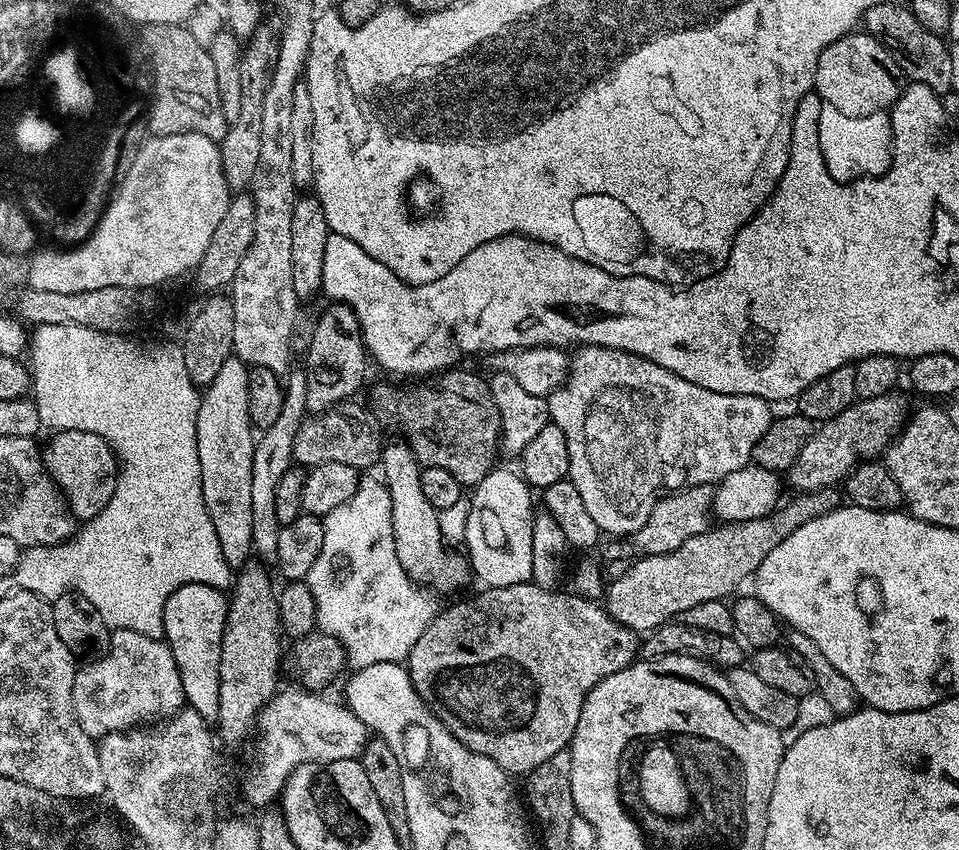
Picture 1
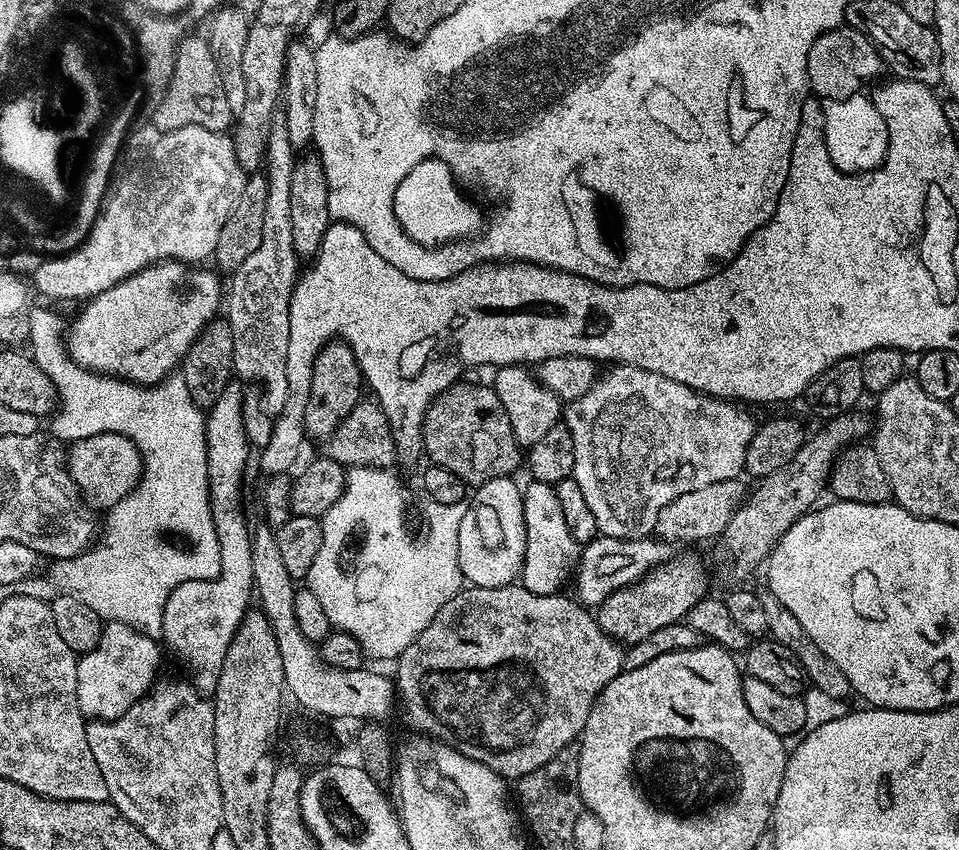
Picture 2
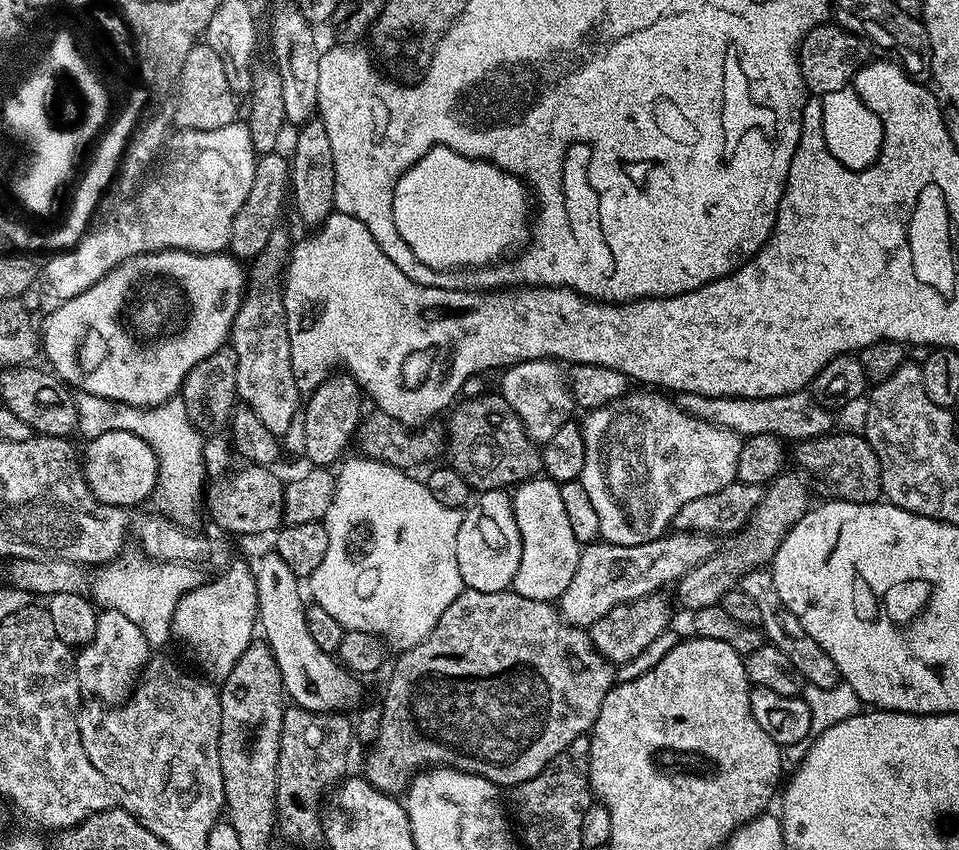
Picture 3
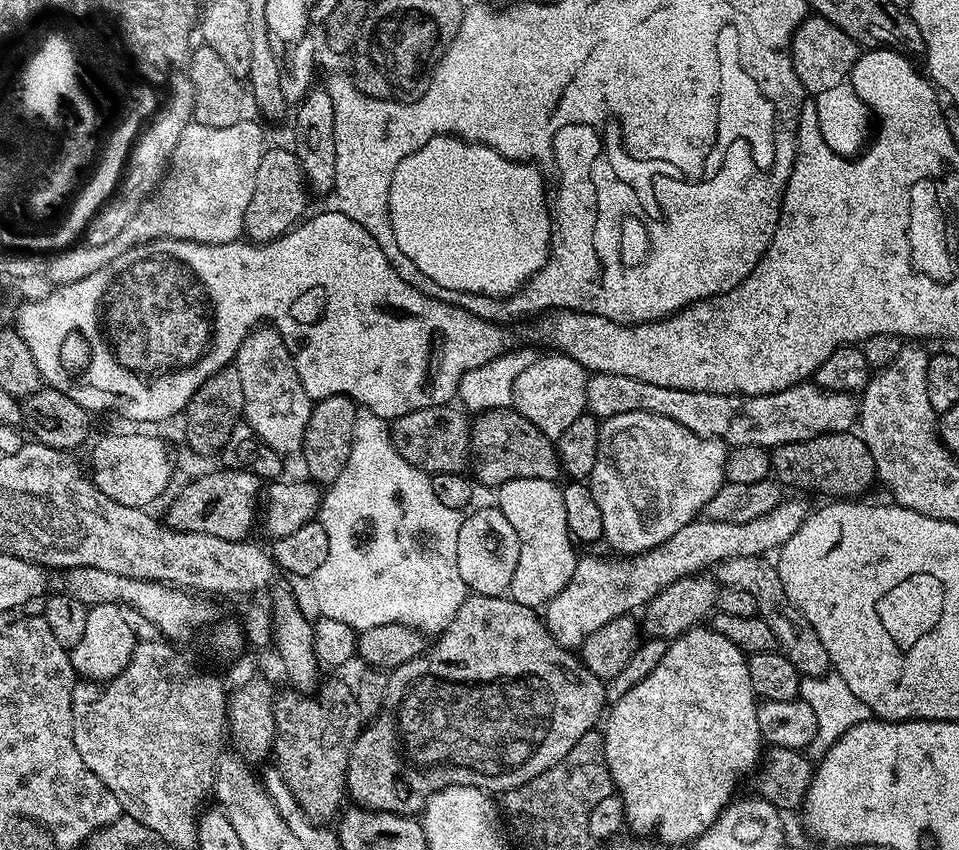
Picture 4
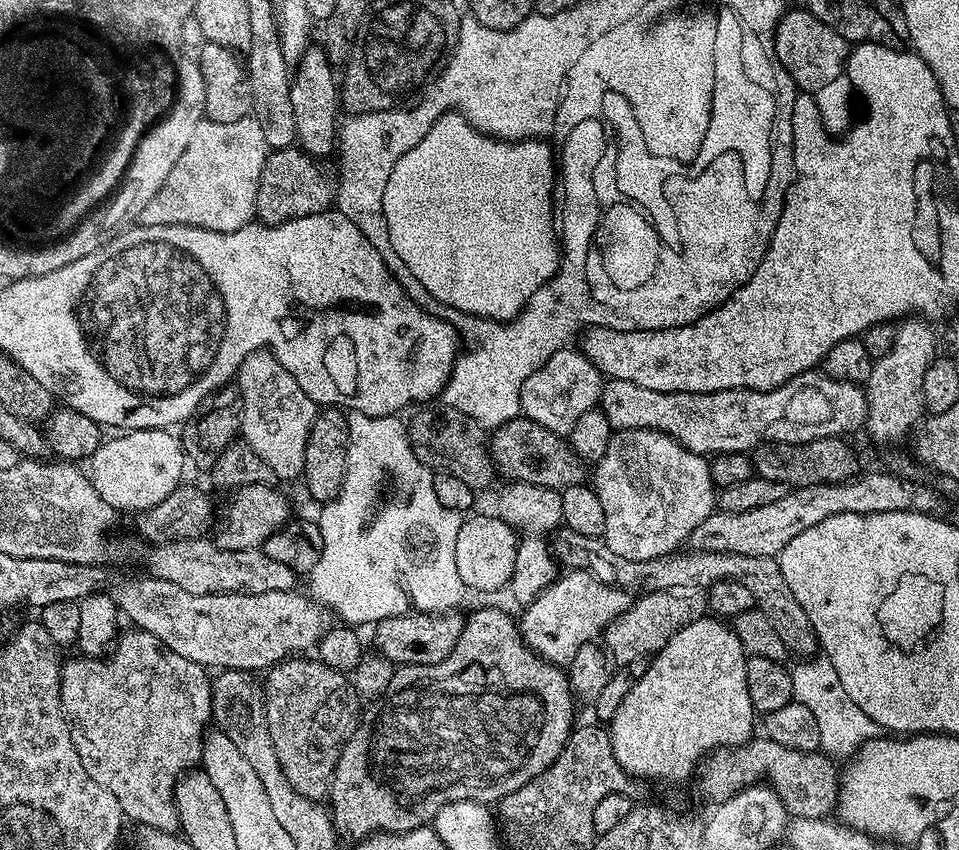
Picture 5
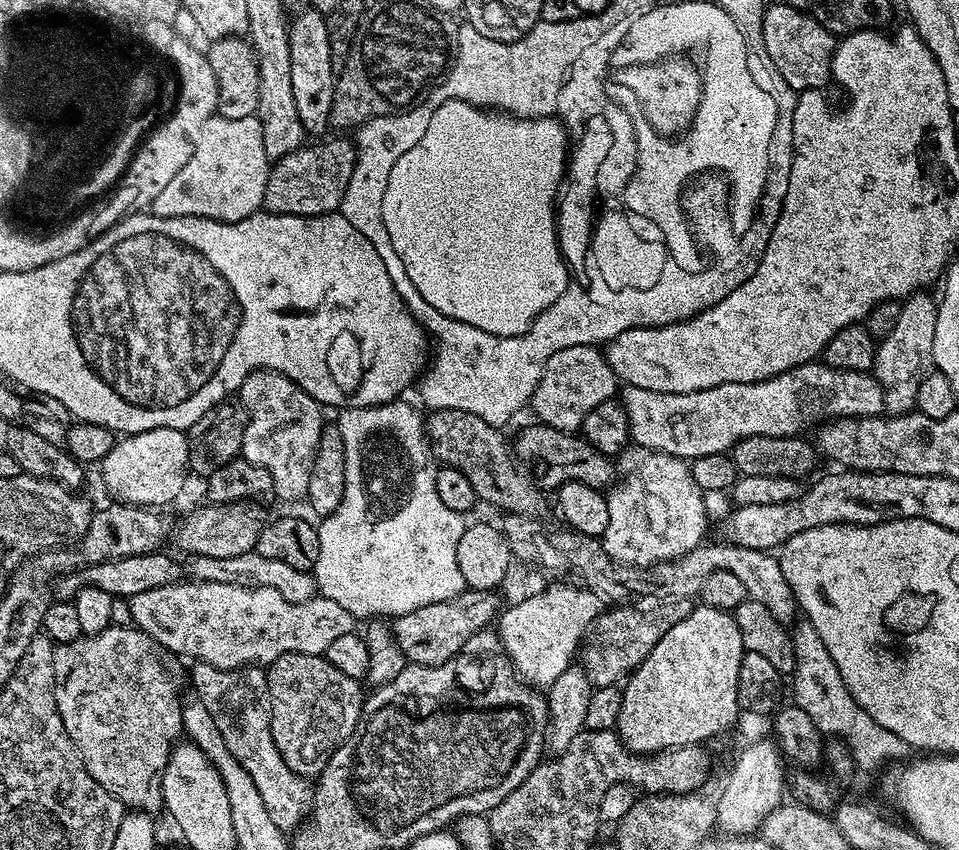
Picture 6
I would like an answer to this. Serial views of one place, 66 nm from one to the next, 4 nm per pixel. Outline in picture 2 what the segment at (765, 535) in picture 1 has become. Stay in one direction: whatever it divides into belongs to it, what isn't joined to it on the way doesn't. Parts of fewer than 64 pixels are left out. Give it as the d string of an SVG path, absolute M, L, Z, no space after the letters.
M679 556L660 564L638 583L610 594L599 604L594 615L607 636L624 646L642 642L642 638L654 634L654 630L662 630L662 626L681 623L692 607L704 599L709 588L703 562L696 556Z

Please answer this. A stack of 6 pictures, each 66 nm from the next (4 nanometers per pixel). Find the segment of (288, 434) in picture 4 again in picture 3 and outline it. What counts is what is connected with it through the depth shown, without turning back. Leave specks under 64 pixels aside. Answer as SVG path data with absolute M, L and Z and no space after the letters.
M281 226L274 229L270 242L266 242L266 250L262 250L262 254L251 261L244 299L240 302L230 333L230 346L238 362L236 395L243 407L252 411L279 438L284 437L302 408L302 395L292 369L290 338L284 321L282 277L290 255L286 228Z

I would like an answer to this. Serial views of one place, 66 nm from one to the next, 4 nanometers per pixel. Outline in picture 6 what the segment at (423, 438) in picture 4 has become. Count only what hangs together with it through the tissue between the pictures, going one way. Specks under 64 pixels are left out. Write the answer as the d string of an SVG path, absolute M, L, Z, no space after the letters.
M435 409L425 421L425 432L433 459L443 467L457 468L465 474L477 499L488 504L492 499L492 456L512 454L511 443L504 438L503 431L497 425L464 410Z

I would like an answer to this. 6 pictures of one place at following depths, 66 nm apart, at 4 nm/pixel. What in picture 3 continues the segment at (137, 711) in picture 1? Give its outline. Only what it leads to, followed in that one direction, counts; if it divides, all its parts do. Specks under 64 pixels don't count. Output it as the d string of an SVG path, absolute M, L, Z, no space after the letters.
M105 608L96 617L94 638L90 638L90 642L75 653L75 657L81 693L85 697L115 706L124 703L132 695L136 681L150 659L150 645L144 637L144 631L130 622L126 614Z

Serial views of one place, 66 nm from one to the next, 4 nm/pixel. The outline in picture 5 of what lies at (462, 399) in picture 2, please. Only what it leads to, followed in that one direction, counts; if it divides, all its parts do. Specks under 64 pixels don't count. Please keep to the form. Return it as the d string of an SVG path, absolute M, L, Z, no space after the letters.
M523 414L515 416L500 428L491 429L490 453L495 471L501 477L504 475L504 480L508 482L520 481L563 490L571 484L585 483L590 476L589 465L582 458L578 458L565 437L546 430L546 426L538 426L538 422L527 420Z

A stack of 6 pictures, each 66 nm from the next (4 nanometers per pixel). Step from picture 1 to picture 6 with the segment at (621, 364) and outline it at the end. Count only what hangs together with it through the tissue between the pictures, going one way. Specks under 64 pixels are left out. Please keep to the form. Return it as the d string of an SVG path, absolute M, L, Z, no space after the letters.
M628 446L620 453L614 468L619 479L606 492L610 522L606 522L602 537L606 554L612 560L645 569L658 562L676 560L700 547L708 528L704 517L706 496L698 482L694 482L689 461L653 452L651 448Z

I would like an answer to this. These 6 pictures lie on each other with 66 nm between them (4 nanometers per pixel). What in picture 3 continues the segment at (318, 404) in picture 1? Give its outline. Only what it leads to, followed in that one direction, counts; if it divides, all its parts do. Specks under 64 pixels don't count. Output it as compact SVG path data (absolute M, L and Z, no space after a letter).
M333 374L328 377L326 382L322 382L322 386L314 388L302 408L305 424L303 455L306 459L308 458L309 465L328 468L332 466L332 463L335 465L345 455L343 452L347 450L352 435L355 437L361 427L360 400L362 401L360 388L357 386L356 380L347 374Z

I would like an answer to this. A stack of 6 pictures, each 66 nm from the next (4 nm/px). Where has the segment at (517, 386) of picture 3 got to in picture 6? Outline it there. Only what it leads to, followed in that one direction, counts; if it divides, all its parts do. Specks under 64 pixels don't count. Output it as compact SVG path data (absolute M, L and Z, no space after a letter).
M597 345L566 346L566 350L558 350L546 362L542 378L532 394L530 408L536 411L535 419L539 423L575 433L594 406L602 406L602 402L617 395L616 387L618 381L614 370L607 355Z

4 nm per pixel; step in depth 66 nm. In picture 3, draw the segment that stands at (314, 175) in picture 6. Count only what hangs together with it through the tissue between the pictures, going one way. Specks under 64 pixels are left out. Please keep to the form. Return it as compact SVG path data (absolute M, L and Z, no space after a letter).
M279 151L265 152L257 159L254 186L250 186L250 194L246 194L242 210L234 214L234 226L230 226L227 251L241 262L251 262L260 256L262 250L266 250L266 242L270 242L270 234L281 227L280 215L290 196L290 160L287 155L280 155Z

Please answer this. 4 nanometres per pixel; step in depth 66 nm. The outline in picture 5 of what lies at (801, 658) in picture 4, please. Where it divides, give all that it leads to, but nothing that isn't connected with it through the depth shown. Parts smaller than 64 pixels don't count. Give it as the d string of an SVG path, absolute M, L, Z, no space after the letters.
M596 544L596 560L592 560L592 564L596 564L593 575L598 579L625 590L637 590L636 588L641 587L644 592L657 592L670 590L670 586L706 590L719 580L742 582L742 586L746 586L746 590L754 594L756 607L766 614L766 618L770 618L770 622L774 622L778 638L782 638L782 642L793 657L808 658L817 651L816 635L810 626L810 618L806 618L806 610L798 606L798 598L790 594L788 580L782 578L777 557L678 550L671 556L659 556L653 560L631 560L622 558L622 554L614 554L610 546Z

